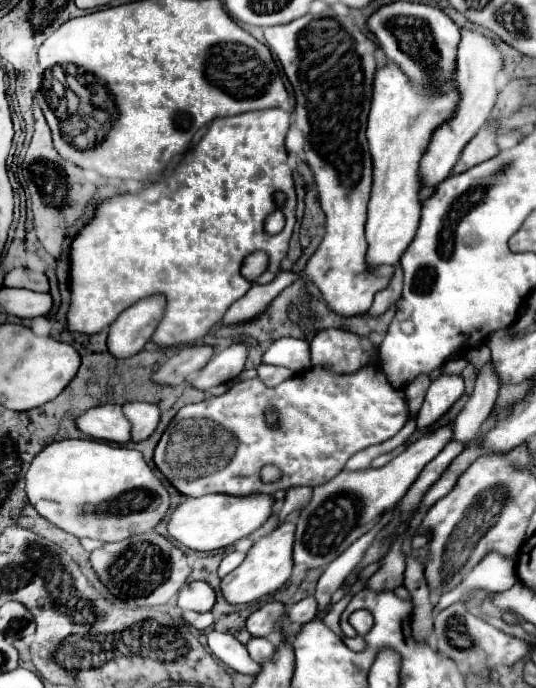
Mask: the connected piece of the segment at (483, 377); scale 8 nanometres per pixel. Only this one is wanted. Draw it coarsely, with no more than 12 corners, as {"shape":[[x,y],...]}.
{"shape":[[491,361],[455,419],[455,441],[469,443],[495,405],[499,379]]}

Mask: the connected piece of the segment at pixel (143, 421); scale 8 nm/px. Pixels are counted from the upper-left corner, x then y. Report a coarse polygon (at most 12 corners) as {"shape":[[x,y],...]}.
{"shape":[[127,403],[133,441],[157,429],[161,409],[155,403]]}

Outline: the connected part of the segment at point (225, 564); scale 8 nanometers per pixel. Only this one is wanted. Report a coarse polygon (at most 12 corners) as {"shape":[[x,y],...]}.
{"shape":[[239,551],[225,555],[219,575],[225,577],[241,565]]}

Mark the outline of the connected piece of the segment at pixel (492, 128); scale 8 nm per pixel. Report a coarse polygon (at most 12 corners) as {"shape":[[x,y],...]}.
{"shape":[[487,123],[461,151],[451,175],[495,157],[497,123]]}

